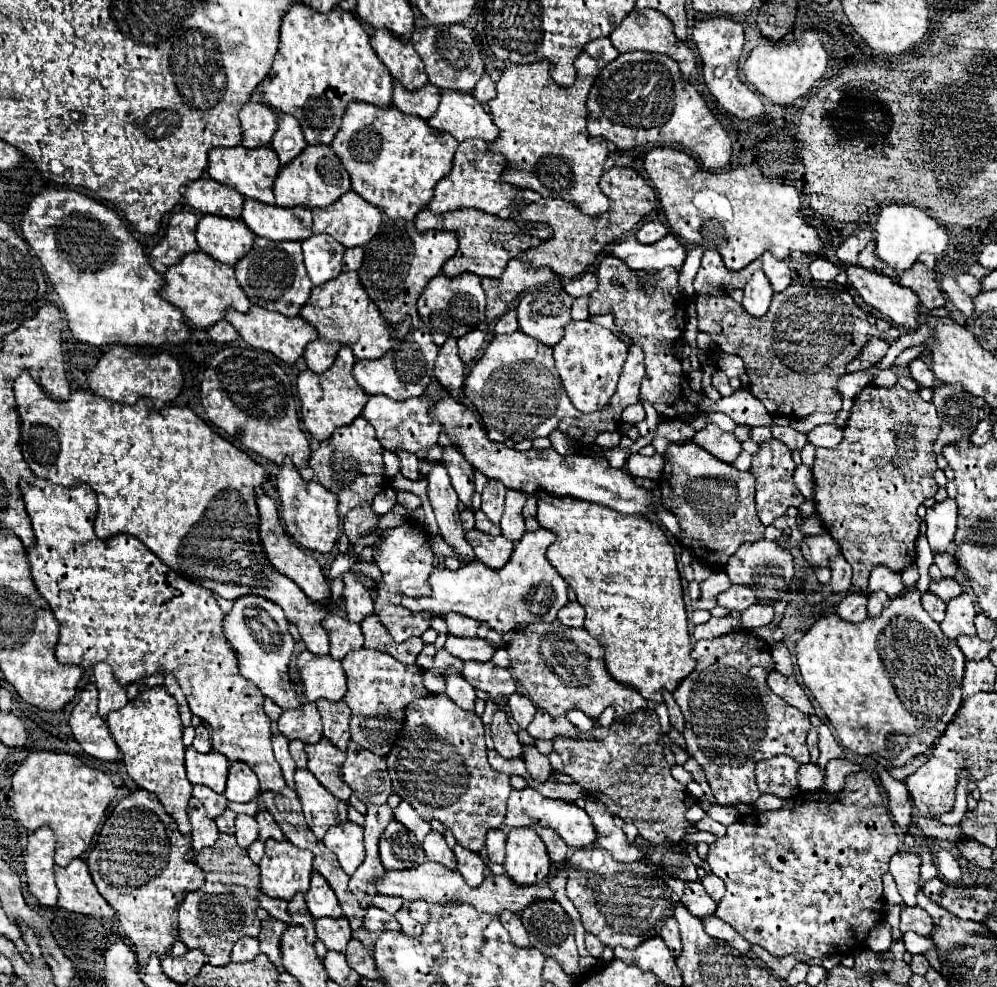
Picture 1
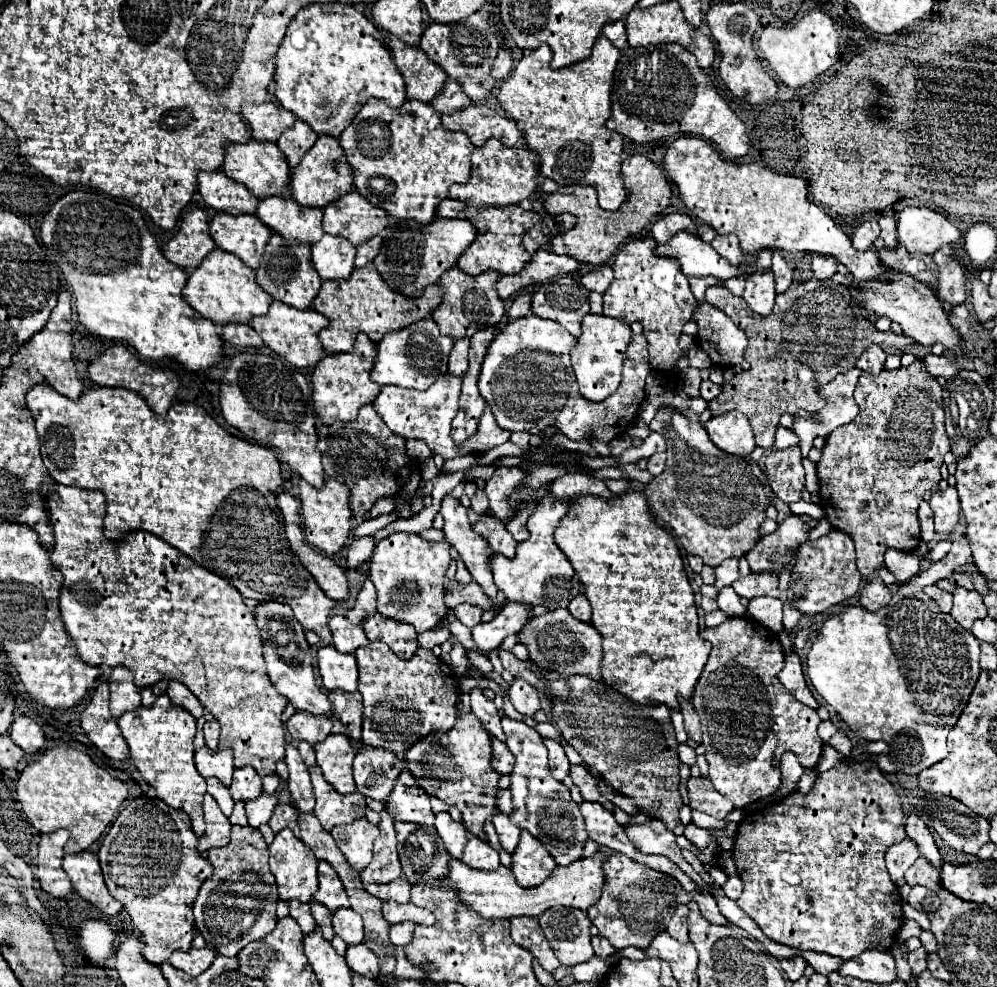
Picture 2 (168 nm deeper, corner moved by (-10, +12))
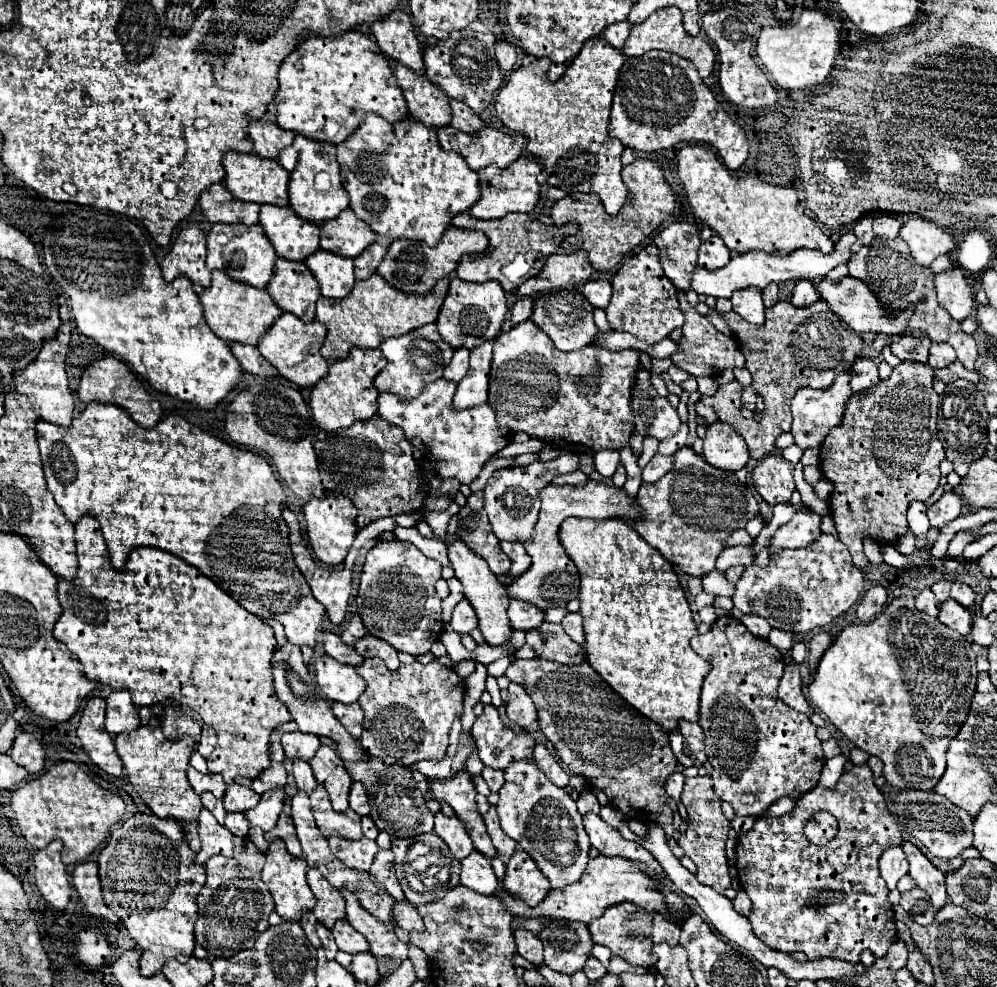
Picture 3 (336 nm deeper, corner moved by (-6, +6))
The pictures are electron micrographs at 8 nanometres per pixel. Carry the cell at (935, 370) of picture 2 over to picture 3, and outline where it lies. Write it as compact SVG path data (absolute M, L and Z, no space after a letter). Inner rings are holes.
M953 361L951 365L947 365L947 367L941 367L941 369L935 369L935 377L939 377L943 383L951 383L951 381L955 381L955 379L969 379L969 381L973 381L973 383L977 383L979 381L979 375L975 373L975 371L969 371L969 369L965 369L959 361Z

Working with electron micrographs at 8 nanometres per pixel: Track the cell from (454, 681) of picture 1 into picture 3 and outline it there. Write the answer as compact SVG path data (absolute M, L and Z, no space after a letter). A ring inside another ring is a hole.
M495 705L483 707L483 713L475 719L471 733L477 741L481 761L489 767L505 769L511 761L533 757L535 739L525 731L517 733L511 727L507 729Z

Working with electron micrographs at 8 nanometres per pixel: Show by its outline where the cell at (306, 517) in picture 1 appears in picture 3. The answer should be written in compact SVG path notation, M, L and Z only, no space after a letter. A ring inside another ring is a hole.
M329 493L323 499L311 499L309 503L305 503L303 515L307 521L309 545L315 553L315 557L319 561L323 561L325 565L339 565L345 559L345 555L355 539L355 533L357 533L357 525L355 525L357 511L355 511L355 505L351 503L351 499L347 499L345 495Z

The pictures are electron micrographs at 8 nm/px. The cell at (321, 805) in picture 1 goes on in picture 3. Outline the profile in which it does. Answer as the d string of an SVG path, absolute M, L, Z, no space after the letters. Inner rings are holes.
M321 785L315 791L311 791L311 805L313 805L313 815L317 821L317 827L325 837L339 833L345 839L359 839L363 835L361 817L355 815L355 811L351 811L351 809L347 809L343 813L333 811L327 801L327 791Z

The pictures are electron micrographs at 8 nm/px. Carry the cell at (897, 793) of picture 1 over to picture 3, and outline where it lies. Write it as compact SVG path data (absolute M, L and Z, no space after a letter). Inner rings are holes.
M903 841L903 851L905 857L909 861L909 875L917 881L917 885L929 893L931 903L935 909L941 909L947 903L947 895L945 895L945 875L923 855L923 851L909 843Z

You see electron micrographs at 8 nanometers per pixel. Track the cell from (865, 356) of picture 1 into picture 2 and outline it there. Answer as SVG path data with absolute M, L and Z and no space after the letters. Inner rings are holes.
M869 345L863 355L857 359L857 369L871 373L871 375L879 375L883 371L883 363L885 363L885 351L879 345Z

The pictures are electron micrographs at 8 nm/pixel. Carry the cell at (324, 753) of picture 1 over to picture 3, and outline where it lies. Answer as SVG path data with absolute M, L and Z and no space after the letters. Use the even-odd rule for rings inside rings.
M319 747L315 757L309 761L315 779L327 789L331 805L335 811L345 811L349 807L347 795L353 783L349 771L343 767L337 751L331 747Z

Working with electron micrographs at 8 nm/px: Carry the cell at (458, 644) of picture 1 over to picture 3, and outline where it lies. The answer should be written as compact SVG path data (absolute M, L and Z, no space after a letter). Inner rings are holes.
M511 599L507 615L509 615L513 631L529 631L543 623L543 611L539 607L517 601L517 599Z

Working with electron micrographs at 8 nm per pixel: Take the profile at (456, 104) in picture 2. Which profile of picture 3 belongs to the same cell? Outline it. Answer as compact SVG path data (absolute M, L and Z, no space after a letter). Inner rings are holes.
M451 99L451 123L449 125L455 127L455 129L459 129L459 131L473 133L473 131L477 131L477 129L483 127L483 121L463 101Z

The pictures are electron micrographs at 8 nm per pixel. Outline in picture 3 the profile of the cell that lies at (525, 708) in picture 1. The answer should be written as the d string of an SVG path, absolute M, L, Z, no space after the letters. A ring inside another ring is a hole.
M519 683L509 685L507 697L507 717L519 727L529 727L537 719L537 709L529 693Z

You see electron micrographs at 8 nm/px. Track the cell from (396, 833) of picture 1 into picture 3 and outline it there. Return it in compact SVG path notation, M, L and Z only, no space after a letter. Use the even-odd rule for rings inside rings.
M431 833L413 839L393 839L391 849L395 853L395 875L399 875L399 883L409 903L431 903L435 899L441 899L455 885L459 885L461 863L449 853L447 845L437 835Z

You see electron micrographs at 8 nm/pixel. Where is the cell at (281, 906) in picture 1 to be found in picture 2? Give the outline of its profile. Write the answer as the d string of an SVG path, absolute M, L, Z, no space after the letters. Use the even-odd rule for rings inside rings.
M289 901L289 907L291 907L291 917L301 925L303 933L313 933L315 931L315 921L313 921L313 915L311 915L311 909L307 903L301 903L301 901Z

